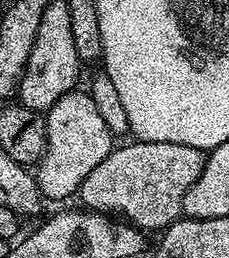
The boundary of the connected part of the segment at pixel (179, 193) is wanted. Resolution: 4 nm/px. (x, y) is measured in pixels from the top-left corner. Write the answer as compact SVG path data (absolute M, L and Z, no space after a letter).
M139 140L129 141L129 146L117 145L82 180L78 191L79 205L85 210L95 210L97 214L107 214L109 216L119 216L123 221L140 227L145 232L163 232L181 217L186 192L190 192L190 184L202 176L204 167L205 151L198 148L190 148L188 144L162 144L161 142L141 142Z

